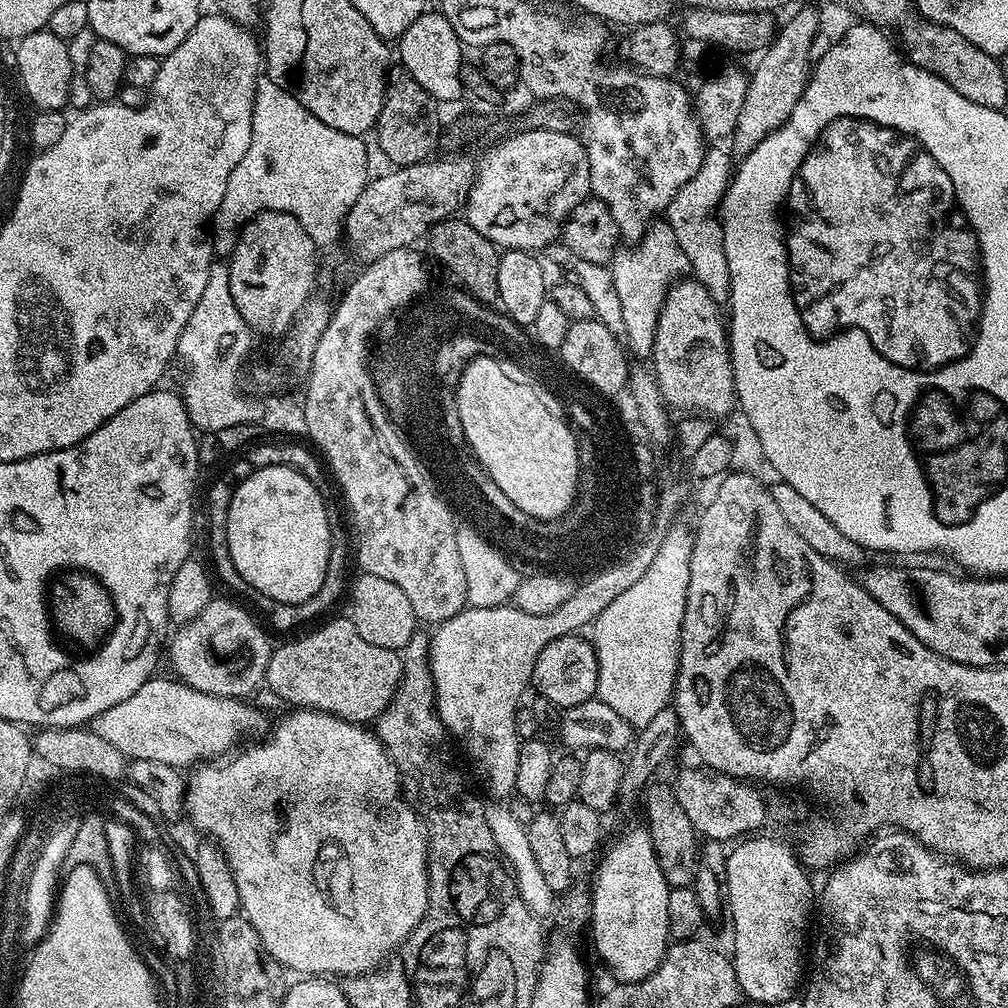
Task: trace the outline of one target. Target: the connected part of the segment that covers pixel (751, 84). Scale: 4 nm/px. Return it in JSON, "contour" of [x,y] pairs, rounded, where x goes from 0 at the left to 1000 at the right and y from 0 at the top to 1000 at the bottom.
{"contour":[[[806,8],[794,9],[782,21],[778,28],[773,29],[771,36],[757,51],[758,55],[752,62],[748,71],[744,73],[740,91],[740,101],[736,101],[736,109],[732,113],[730,128],[724,136],[725,150],[741,153],[766,131],[771,131],[784,113],[788,113],[788,105],[792,105],[802,77],[805,75],[806,57],[804,52],[812,34],[813,18]]]}

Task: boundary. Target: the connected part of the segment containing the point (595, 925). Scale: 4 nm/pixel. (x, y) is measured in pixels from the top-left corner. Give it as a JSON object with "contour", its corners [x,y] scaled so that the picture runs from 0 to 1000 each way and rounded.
{"contour":[[[627,821],[619,826],[596,851],[589,875],[585,883],[585,921],[592,944],[599,952],[607,969],[612,975],[627,975],[640,972],[645,965],[656,956],[665,938],[664,912],[662,910],[663,876],[656,860],[653,859],[652,848],[649,847],[648,833],[642,822]]]}

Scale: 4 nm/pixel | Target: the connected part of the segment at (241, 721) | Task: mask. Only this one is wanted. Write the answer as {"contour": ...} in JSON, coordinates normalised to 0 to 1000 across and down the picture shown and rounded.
{"contour":[[[152,673],[141,681],[137,681],[137,685],[133,685],[133,688],[129,688],[129,692],[125,692],[125,696],[117,696],[117,700],[109,700],[109,704],[105,704],[100,710],[95,711],[93,725],[101,732],[105,732],[128,755],[165,756],[174,762],[187,764],[199,756],[210,756],[215,752],[225,751],[235,741],[233,738],[241,730],[250,730],[253,726],[261,724],[261,708],[252,699],[245,698],[248,697],[245,693],[209,690],[187,682],[178,674],[170,674]]]}

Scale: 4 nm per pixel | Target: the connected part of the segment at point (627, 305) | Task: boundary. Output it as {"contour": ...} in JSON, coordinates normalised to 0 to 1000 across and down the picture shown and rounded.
{"contour":[[[652,216],[646,219],[639,229],[639,235],[630,239],[626,246],[627,250],[612,249],[605,265],[617,304],[617,316],[620,320],[618,336],[624,346],[643,347],[651,334],[653,315],[665,283],[672,276],[682,275],[685,269],[681,252],[673,244],[672,233],[662,217]]]}

